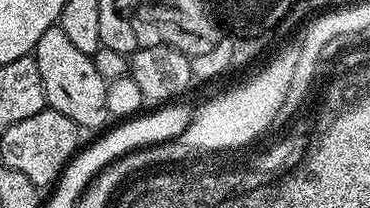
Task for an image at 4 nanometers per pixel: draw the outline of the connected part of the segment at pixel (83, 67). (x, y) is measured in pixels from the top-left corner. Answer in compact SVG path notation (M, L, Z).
M58 25L45 29L37 41L34 49L34 57L37 61L37 69L41 69L41 85L45 85L45 97L47 107L57 113L65 113L69 121L73 121L81 129L87 127L108 126L109 114L106 107L107 86L101 73L93 65L91 56L81 53L69 37Z

